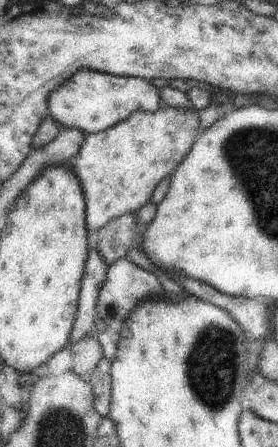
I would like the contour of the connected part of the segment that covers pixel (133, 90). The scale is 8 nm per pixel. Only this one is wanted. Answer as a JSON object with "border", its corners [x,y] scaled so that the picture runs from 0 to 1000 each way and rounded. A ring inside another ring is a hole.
{"border":[[[295,154],[173,213],[173,253],[216,282],[295,289],[317,298],[356,295],[424,280],[486,248],[561,248],[586,235],[565,201],[518,174]]]}

